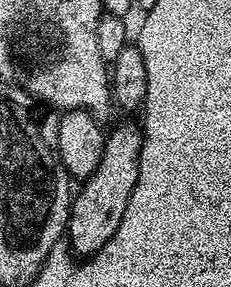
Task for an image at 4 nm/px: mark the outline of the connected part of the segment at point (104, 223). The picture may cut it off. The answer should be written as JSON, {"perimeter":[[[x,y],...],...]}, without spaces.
{"perimeter":[[[117,125],[108,130],[103,159],[99,167],[89,176],[72,198],[69,206],[67,245],[74,254],[92,255],[109,242],[111,235],[119,229],[123,211],[127,211],[127,199],[135,191],[135,183],[141,179],[141,142],[143,133],[133,125]]]}

